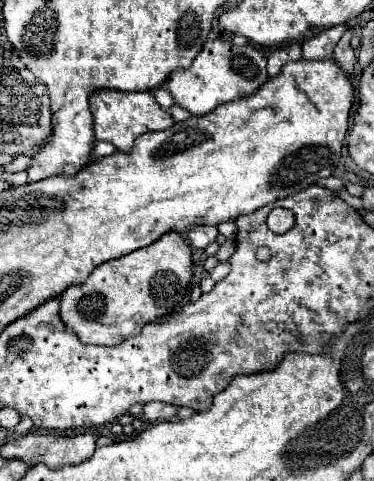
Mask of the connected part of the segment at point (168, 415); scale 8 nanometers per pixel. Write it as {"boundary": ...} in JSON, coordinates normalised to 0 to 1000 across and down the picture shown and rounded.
{"boundary":[[[412,834],[412,838],[385,842],[380,867],[385,867],[390,875],[401,875],[401,879],[449,875],[449,871],[465,871],[465,867],[471,867],[471,854],[476,854],[471,842],[428,842],[422,834]]]}

